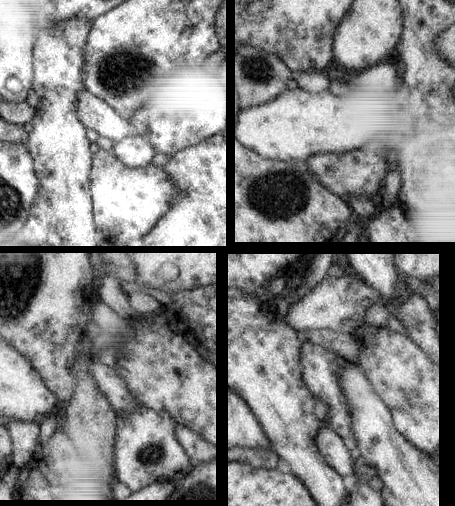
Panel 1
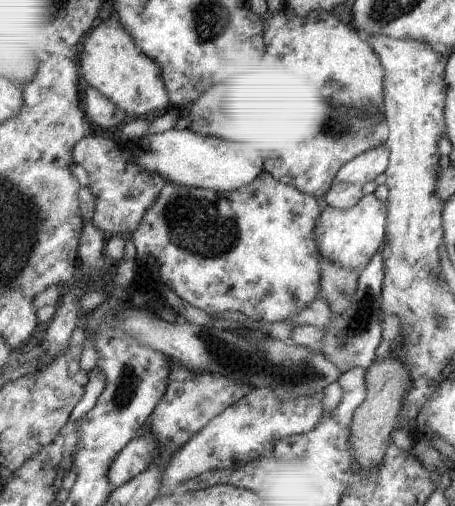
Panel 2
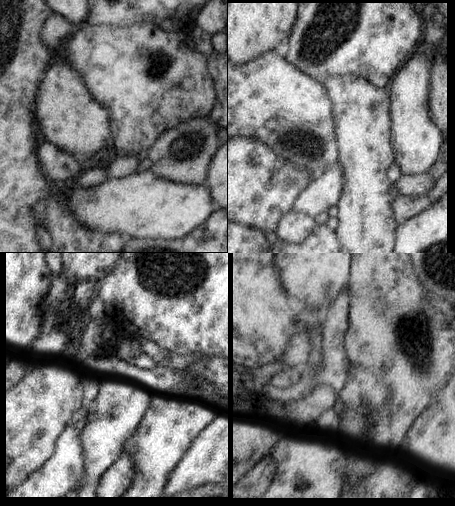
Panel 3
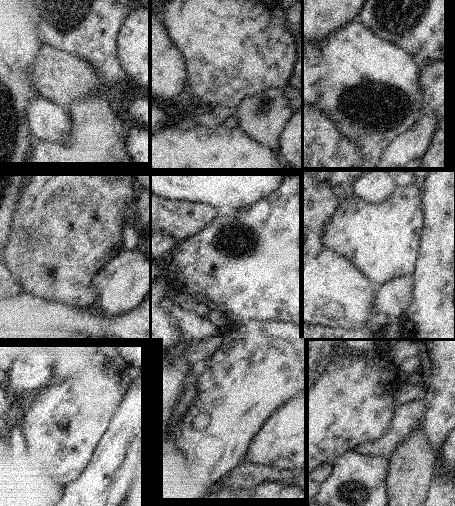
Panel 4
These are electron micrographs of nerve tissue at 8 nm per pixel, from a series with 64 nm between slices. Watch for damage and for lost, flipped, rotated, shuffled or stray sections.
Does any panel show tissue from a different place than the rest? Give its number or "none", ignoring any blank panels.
none

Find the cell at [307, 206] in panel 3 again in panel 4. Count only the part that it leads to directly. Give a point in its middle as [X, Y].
[416, 144]

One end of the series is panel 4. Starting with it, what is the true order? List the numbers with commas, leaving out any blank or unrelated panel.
4, 1, 3, 2

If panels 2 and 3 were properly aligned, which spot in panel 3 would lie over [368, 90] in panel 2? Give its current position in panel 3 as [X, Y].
[311, 122]

